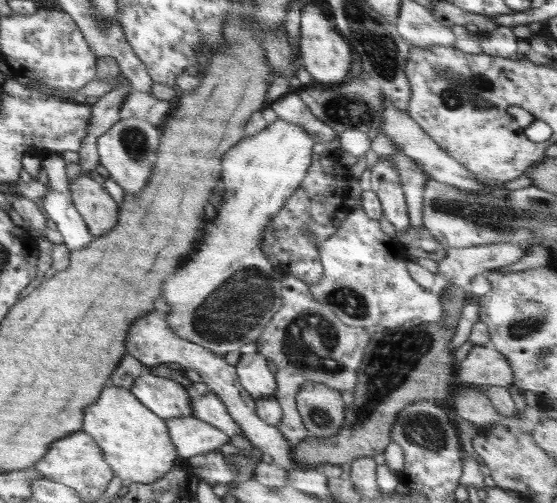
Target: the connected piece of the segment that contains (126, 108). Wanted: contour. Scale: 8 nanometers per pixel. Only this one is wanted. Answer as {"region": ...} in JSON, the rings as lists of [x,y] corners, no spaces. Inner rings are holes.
{"region":[[[133,90],[126,95],[125,102],[122,102],[119,116],[122,119],[132,116],[145,119],[154,127],[161,129],[172,109],[174,109],[174,102],[160,100],[153,94]]]}

